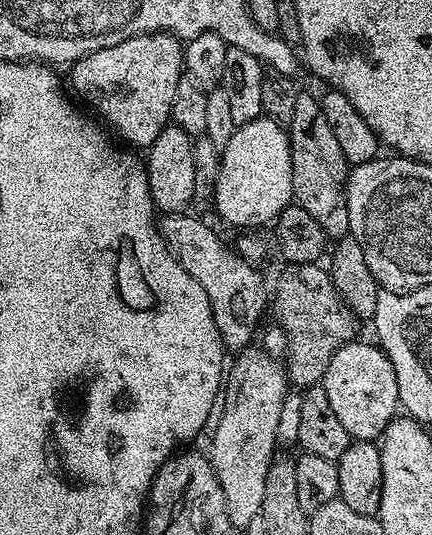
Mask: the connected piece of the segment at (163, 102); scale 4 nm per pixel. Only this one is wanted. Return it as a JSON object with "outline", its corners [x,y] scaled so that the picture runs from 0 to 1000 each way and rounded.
{"outline":[[[324,60],[319,67],[294,71],[285,79],[275,79],[266,86],[248,86],[238,93],[215,97],[206,105],[192,105],[185,112],[167,121],[169,157],[188,172],[208,172],[206,187],[301,262],[306,275],[317,280],[343,280],[359,265],[359,258],[368,258],[373,241],[394,230],[400,213],[400,193],[405,191],[405,168],[414,161],[414,153],[424,146],[424,82],[412,75],[398,60]]]}

